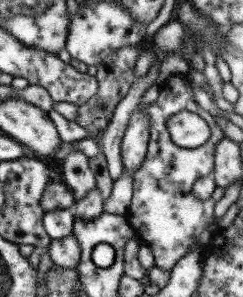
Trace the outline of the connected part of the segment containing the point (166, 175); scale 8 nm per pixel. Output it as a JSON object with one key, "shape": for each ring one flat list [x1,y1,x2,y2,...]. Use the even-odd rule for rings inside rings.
{"shape":[[188,73,170,74,158,87,157,99,144,107,144,113,148,116,147,150,144,160,132,174,132,199,125,216,136,237,150,249,154,266,169,272,174,263,189,252,190,245,196,243,198,236,212,223,213,207,222,197,224,188,215,186,207,199,200,200,194,197,191,187,198,177,211,176,214,147,224,138,224,133,212,116,194,101],[179,111,195,113,207,123,209,137,202,145,186,149,172,143,166,129,166,120]]}

